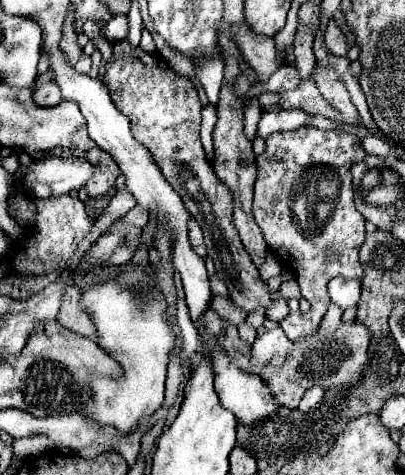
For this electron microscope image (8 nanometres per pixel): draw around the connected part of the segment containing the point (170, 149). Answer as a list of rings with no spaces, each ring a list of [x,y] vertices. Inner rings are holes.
[[[119,41],[113,45],[113,55],[107,63],[103,79],[115,107],[129,117],[133,137],[149,149],[167,181],[173,183],[173,179],[177,179],[177,183],[189,183],[189,179],[199,179],[199,183],[209,183],[207,173],[211,169],[199,139],[201,103],[193,83],[187,77],[171,71],[161,57],[133,49],[127,41]],[[153,135],[167,137],[153,139]]]

